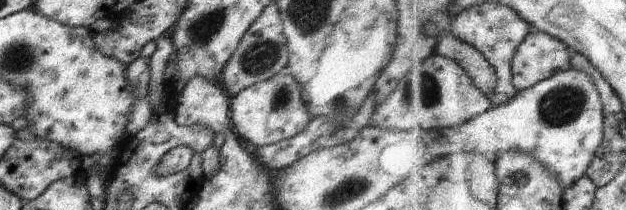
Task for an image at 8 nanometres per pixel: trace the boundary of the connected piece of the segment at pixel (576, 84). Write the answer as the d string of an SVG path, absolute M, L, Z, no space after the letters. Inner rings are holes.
M573 67L542 81L540 84L537 84L535 88L529 88L527 91L518 92L515 99L510 101L508 104L494 106L487 111L487 113L474 117L471 121L458 126L457 135L453 135L453 139L451 139L451 135L449 135L449 145L447 145L447 153L445 153L445 155L451 155L451 145L455 147L455 151L457 151L457 147L459 147L459 151L469 151L469 153L471 153L471 151L475 151L475 153L490 155L493 158L498 158L501 152L525 151L525 153L530 153L531 155L535 154L538 157L538 160L541 160L554 173L554 176L560 179L562 186L566 189L566 187L575 183L575 181L588 175L591 163L596 160L596 157L600 153L601 146L604 144L605 136L606 115L601 92L599 91L597 84L594 82L594 77L591 74L580 70L579 68Z

